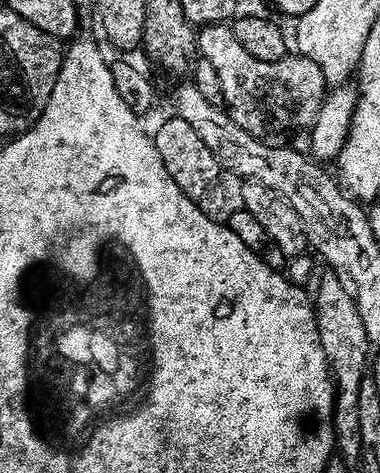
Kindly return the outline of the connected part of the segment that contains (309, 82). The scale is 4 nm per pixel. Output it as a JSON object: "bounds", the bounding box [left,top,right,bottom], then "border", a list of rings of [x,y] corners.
{"bounds":[197,22,325,135],"border":[[[225,22],[204,25],[197,36],[197,48],[202,59],[213,62],[213,70],[217,72],[221,84],[224,109],[243,130],[260,135],[266,124],[275,132],[287,132],[290,128],[307,130],[314,124],[319,108],[323,105],[325,81],[321,66],[317,66],[317,62],[313,62],[308,56],[288,54],[273,62],[258,60],[253,54],[249,54],[249,50],[245,50],[245,46],[241,46],[241,42],[237,42],[231,25]]]}

